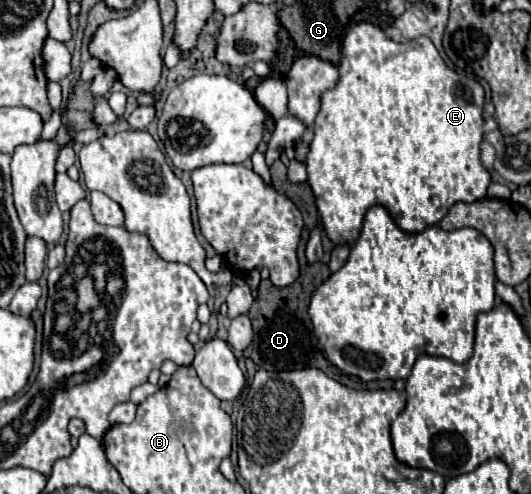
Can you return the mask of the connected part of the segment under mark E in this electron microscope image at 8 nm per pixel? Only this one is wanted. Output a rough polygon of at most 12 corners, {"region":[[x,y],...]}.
{"region":[[356,22],[306,182],[334,244],[486,196],[484,88]]}

